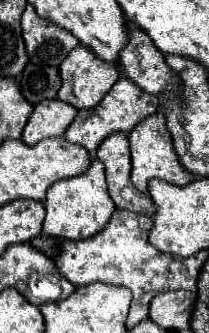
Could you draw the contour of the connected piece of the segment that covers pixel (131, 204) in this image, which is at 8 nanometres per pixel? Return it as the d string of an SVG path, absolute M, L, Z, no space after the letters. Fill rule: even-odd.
M126 134L108 136L96 150L96 158L104 164L108 194L116 208L152 216L156 206L148 194L136 190L130 182L130 144Z

